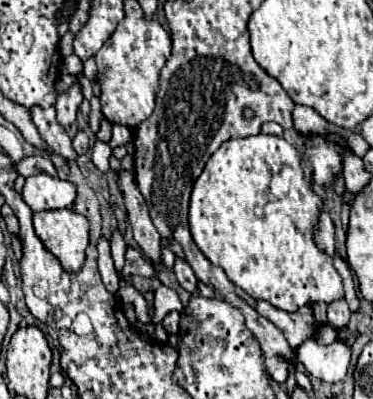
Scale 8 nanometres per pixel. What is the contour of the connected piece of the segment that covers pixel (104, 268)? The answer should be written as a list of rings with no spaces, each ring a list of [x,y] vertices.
[[[106,239],[98,241],[98,271],[108,291],[116,293],[120,289],[120,275],[114,269],[114,261],[110,257],[110,243]]]

